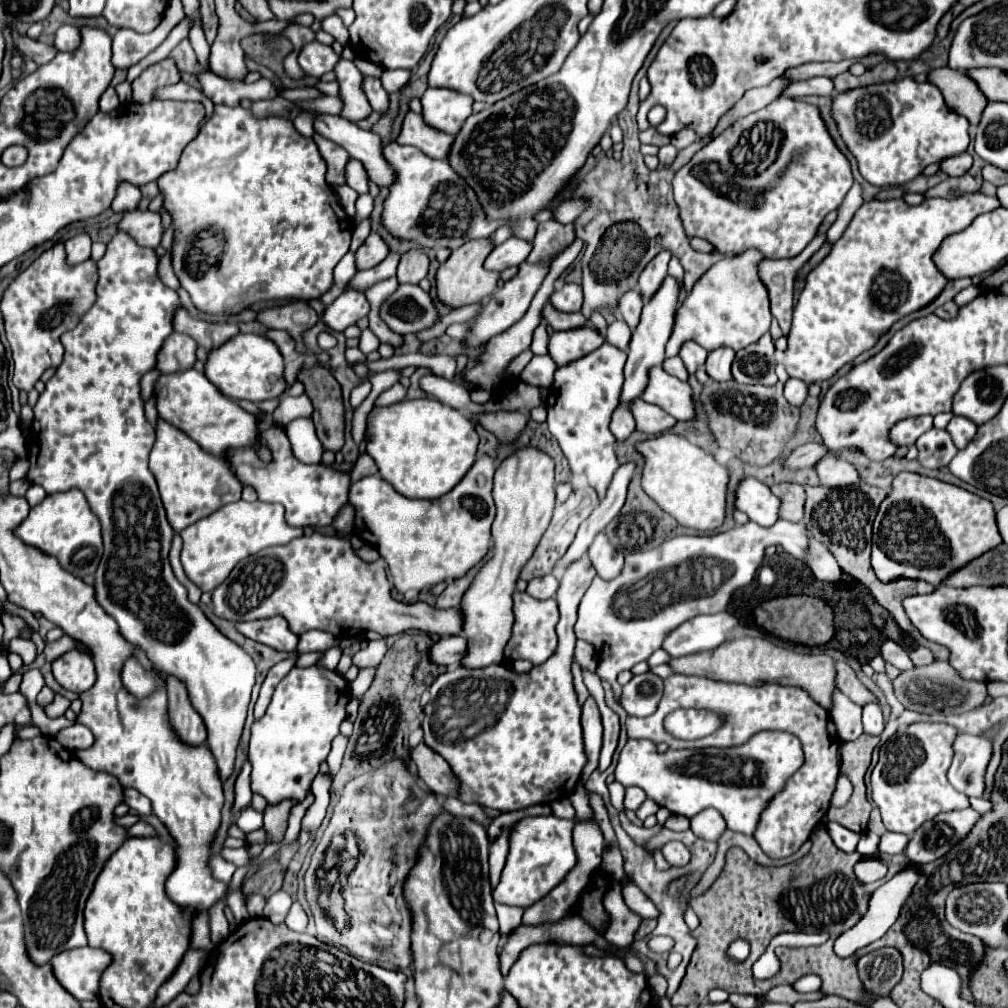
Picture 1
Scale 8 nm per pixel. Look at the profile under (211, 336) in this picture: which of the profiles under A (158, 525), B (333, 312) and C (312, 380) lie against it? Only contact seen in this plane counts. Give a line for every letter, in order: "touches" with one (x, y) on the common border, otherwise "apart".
A: touches (172, 317)
B: apart
C: apart

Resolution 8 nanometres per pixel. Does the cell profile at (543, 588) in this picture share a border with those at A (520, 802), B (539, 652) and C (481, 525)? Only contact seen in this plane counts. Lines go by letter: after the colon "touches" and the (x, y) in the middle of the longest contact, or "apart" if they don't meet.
A: touches (557, 588)
B: touches (538, 598)
C: apart

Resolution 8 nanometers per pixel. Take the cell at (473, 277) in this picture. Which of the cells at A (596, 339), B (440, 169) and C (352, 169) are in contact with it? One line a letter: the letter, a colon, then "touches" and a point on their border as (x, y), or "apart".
A: apart
B: touches (470, 240)
C: apart

